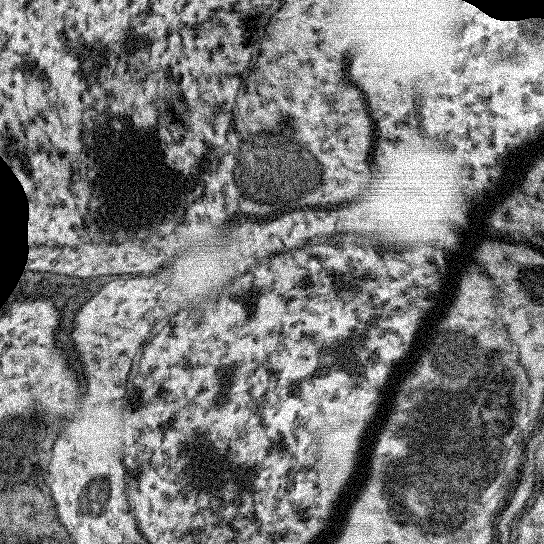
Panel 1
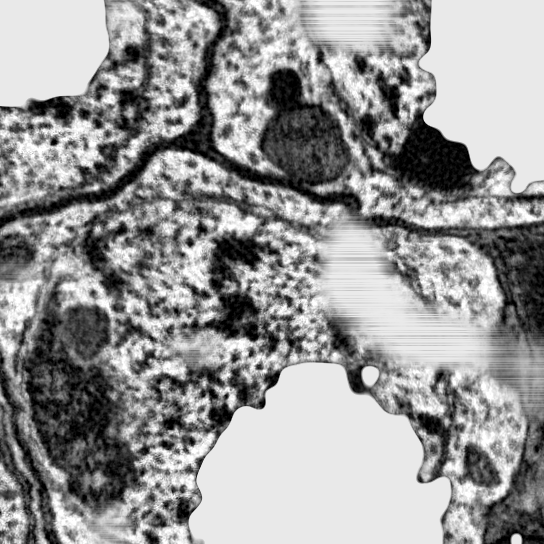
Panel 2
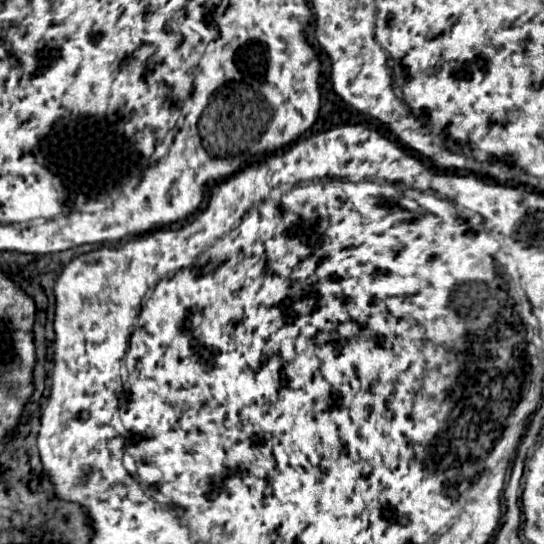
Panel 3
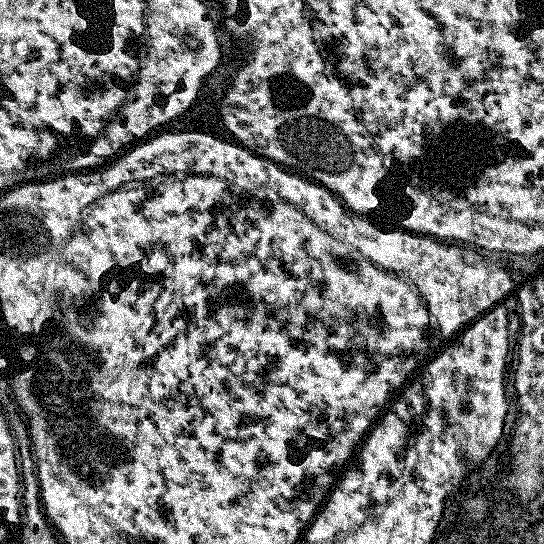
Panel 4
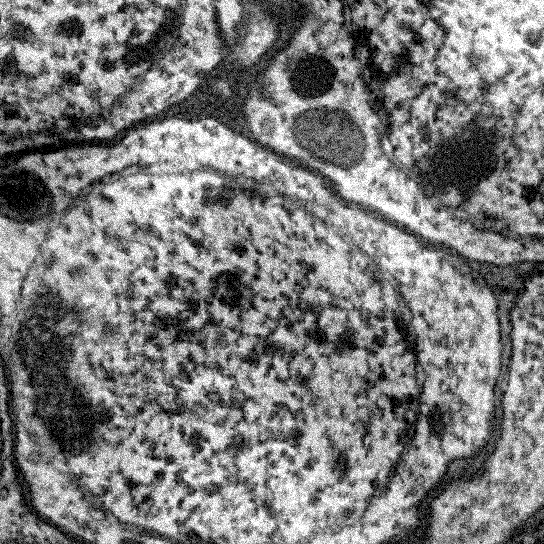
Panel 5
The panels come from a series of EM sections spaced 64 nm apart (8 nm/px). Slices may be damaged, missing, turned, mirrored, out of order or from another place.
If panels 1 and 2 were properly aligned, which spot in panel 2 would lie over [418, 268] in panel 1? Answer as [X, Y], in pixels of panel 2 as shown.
[176, 223]

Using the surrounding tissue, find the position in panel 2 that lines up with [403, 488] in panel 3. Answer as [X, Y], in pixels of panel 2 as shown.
[155, 491]

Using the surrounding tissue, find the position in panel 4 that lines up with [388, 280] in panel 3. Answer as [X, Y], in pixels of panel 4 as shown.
[153, 287]

